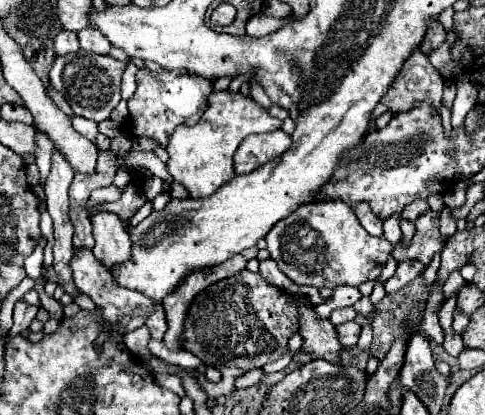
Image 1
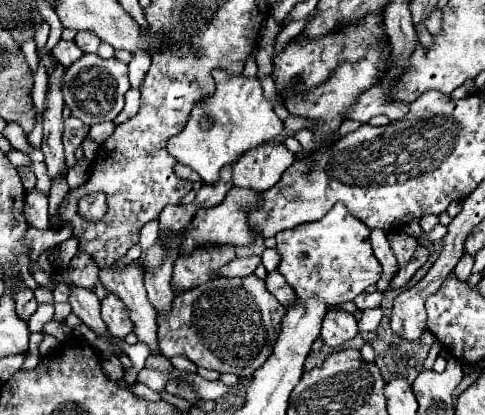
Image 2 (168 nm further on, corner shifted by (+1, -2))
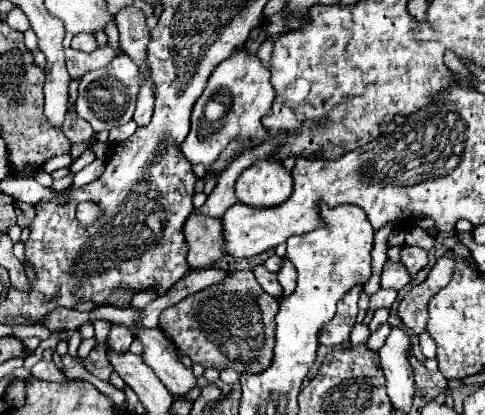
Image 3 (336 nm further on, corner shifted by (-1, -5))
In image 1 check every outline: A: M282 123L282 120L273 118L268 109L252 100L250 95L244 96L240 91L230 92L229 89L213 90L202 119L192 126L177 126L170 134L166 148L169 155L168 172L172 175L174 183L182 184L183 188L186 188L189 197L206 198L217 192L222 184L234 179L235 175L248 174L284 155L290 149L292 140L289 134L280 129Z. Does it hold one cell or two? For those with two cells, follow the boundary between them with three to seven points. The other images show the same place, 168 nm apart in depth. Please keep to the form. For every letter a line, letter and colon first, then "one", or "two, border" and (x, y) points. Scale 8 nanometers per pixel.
A: two, border (279, 129), (252, 133), (239, 144), (232, 157), (235, 174)

